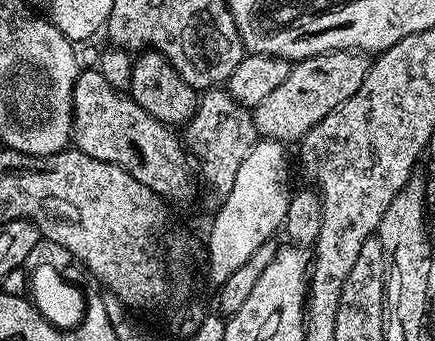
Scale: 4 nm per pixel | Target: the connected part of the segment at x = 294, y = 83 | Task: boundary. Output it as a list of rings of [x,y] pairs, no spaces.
[[[339,50],[324,52],[306,60],[298,60],[290,67],[287,82],[281,83],[259,106],[251,109],[255,130],[258,137],[266,140],[277,140],[286,146],[296,145],[335,106],[347,102],[359,86],[363,86],[363,78],[369,73],[370,57],[364,52]]]

